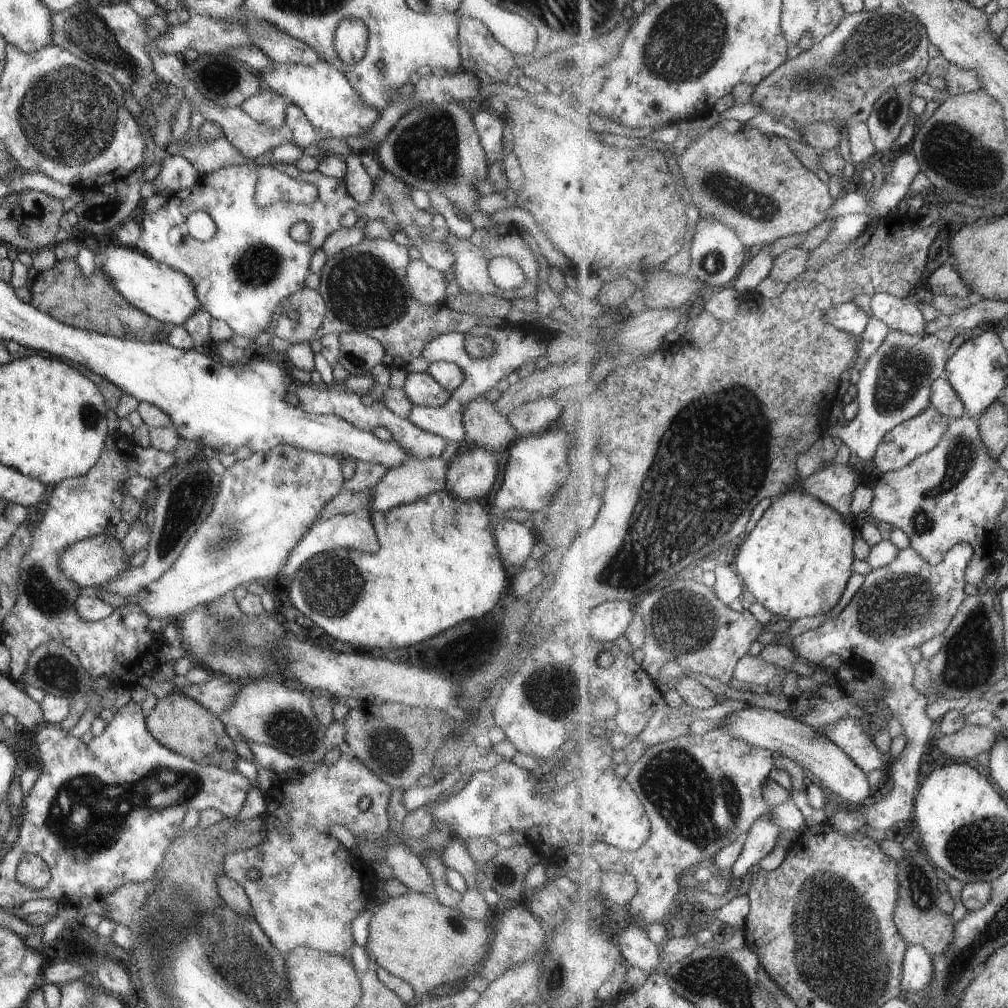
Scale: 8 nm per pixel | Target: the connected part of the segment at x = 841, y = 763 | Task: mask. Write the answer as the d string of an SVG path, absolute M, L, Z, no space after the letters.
M751 706L748 710L734 711L721 720L724 720L724 723L719 727L725 727L734 737L749 741L757 747L779 752L783 757L792 758L810 772L812 779L823 789L835 792L853 807L861 806L874 793L867 780L867 773L862 771L836 742L805 721L756 706Z

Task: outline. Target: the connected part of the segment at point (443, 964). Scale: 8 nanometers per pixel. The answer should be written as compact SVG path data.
M415 892L387 897L369 919L367 930L368 937L363 948L367 947L371 952L377 968L384 968L389 974L405 981L412 988L413 996L421 999L434 994L435 986L447 988L447 982L467 976L488 954L492 934L489 919L482 921L464 917L456 906L444 906L433 896Z

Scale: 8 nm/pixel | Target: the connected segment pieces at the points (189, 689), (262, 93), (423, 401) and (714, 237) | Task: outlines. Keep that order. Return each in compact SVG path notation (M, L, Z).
M212 674L211 680L203 681L202 683L174 686L171 693L177 691L206 708L211 714L218 715L224 708L233 703L233 699L236 697L241 685L242 683L239 681L237 683L230 681L223 675L216 678Z
M261 87L257 94L246 98L238 107L266 128L277 128L283 126L285 105L279 93Z
M426 372L408 373L401 390L412 406L438 407L445 404L450 392L439 386Z
M699 218L689 250L691 252L691 270L689 274L708 287L731 286L731 280L737 278L737 275L740 274L741 269L746 264L743 241L730 226L721 221L707 222L703 218Z

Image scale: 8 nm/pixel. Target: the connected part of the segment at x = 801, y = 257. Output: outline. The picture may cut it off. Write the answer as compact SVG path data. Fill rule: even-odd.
M799 247L792 248L774 258L770 277L780 283L790 283L808 270L810 260L810 251Z

